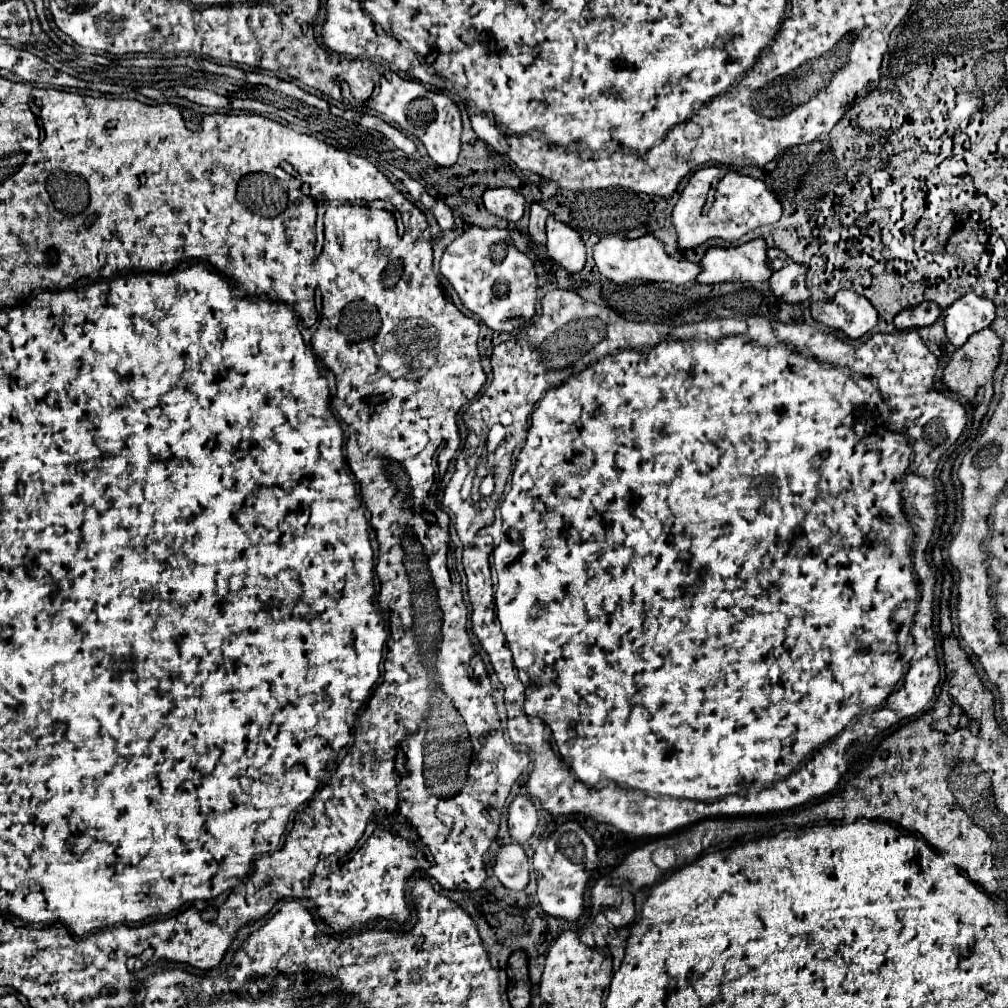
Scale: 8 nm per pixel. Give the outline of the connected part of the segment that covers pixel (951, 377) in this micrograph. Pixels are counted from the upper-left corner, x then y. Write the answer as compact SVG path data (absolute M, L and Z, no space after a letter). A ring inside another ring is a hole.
M983 328L983 330L975 332L969 338L969 342L965 342L961 348L955 350L951 362L943 370L943 384L953 394L963 396L969 404L973 402L971 410L973 410L973 422L975 424L979 424L979 420L987 412L987 406L989 406L991 396L993 396L993 372L995 372L995 366L999 362L999 350L1001 350L999 336L993 330Z

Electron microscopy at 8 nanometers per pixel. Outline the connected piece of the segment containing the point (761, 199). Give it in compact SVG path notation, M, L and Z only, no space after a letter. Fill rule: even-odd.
M707 168L697 170L689 178L687 186L681 192L679 202L673 208L673 226L677 230L677 244L681 250L697 248L711 238L735 242L743 234L759 226L775 224L781 218L781 204L761 180L741 176L737 172L727 172L717 180L713 202L709 202L707 192L711 190L711 182L713 182L713 174L709 176Z

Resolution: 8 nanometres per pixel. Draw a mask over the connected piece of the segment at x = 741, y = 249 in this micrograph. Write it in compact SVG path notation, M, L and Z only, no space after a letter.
M757 238L735 248L709 248L699 262L701 274L695 278L699 284L721 282L765 282L777 264L767 266L765 240Z

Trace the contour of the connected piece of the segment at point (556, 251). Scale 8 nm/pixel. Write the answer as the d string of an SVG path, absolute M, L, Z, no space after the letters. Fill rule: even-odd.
M553 216L547 220L547 256L569 274L577 274L585 266L585 246L581 236Z

